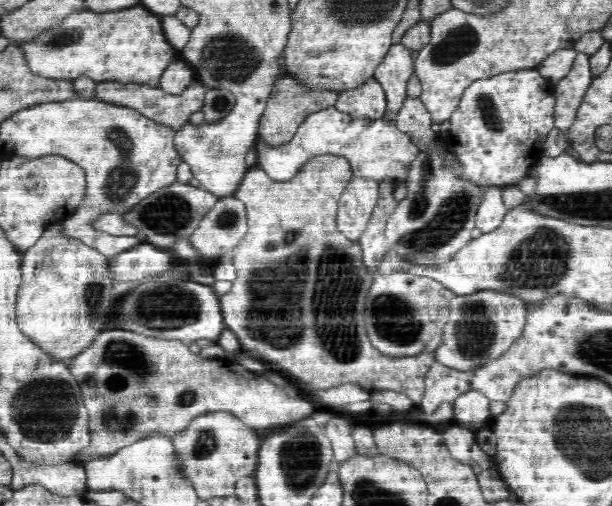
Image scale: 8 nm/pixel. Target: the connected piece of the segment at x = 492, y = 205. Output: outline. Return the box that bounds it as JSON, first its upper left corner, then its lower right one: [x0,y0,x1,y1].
[475,185,508,233]

